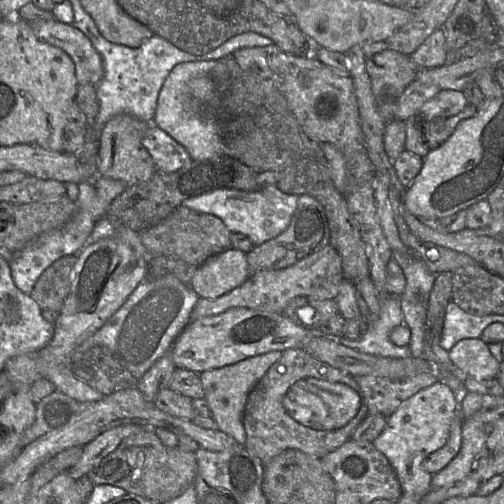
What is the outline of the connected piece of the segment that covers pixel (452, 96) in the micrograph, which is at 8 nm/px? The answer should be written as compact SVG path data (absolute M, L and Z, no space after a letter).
M440 91L405 121L405 150L425 158L430 152L426 142L426 133L431 124L459 114L468 104L463 91Z

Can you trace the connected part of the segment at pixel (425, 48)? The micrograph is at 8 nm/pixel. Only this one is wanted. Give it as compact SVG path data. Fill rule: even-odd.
M443 27L435 30L410 55L412 61L420 69L438 68L448 63L449 53L446 49L446 35Z

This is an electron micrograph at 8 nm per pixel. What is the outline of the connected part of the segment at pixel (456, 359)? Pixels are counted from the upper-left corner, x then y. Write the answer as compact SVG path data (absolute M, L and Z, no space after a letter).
M468 338L458 341L448 356L452 363L464 375L477 380L497 378L500 363L491 354L488 344L480 338Z

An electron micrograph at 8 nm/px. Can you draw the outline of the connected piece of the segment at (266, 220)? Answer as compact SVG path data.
M274 185L261 186L255 191L220 188L186 199L182 205L199 213L219 217L232 233L245 234L254 246L281 234L289 225L300 195L287 194Z

